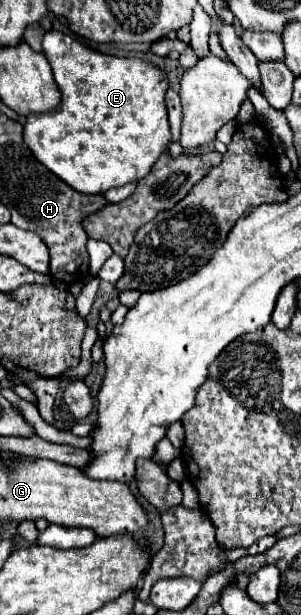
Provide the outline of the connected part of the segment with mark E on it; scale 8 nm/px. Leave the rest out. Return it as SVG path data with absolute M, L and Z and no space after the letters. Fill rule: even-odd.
M47 31L45 37L43 37L43 53L45 57L49 59L51 67L53 67L53 73L55 73L55 81L63 93L63 99L61 99L61 105L45 115L31 115L27 119L27 125L25 125L25 133L23 133L23 139L25 143L29 145L29 149L33 151L33 155L49 169L53 171L57 177L61 177L67 185L71 185L73 189L77 189L79 193L87 193L87 195L101 195L105 193L107 189L111 187L121 187L121 185L127 185L131 181L139 181L143 179L151 167L155 165L155 161L159 159L161 153L167 151L169 147L169 141L171 141L171 129L169 129L169 119L167 119L167 107L165 107L165 93L169 89L169 81L167 81L167 73L163 69L159 69L155 63L151 61L143 61L139 57L115 57L115 55L105 55L105 53L99 53L99 51L93 51L89 49L87 45L79 43L77 39L69 37L69 35L63 35L59 31Z

